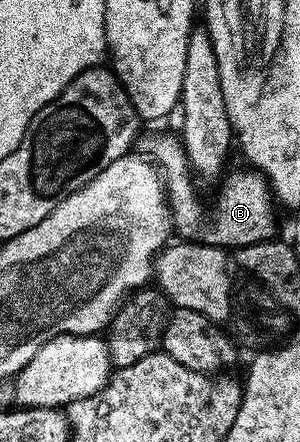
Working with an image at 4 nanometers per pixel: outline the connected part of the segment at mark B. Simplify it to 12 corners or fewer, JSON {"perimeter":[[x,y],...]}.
{"perimeter":[[141,135],[162,173],[172,227],[225,250],[277,235],[268,181],[229,171],[212,216],[181,137]]}

